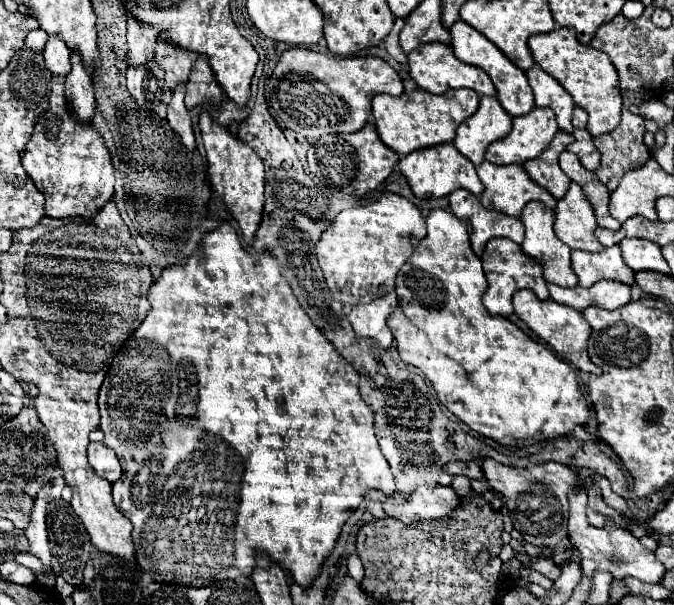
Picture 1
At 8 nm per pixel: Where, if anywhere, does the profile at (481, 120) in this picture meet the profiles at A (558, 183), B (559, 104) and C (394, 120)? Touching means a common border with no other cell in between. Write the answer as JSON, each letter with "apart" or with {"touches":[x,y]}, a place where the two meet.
{"A":"apart","B":"apart","C":{"touches":[466,118]}}

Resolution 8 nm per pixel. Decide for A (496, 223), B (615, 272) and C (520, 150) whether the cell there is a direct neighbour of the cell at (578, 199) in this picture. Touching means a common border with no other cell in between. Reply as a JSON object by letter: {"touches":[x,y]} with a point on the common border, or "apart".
{"A":"apart","B":{"touches":[587,251]},"C":"apart"}

